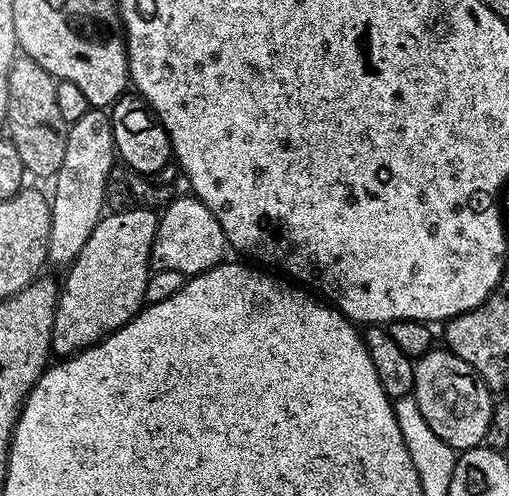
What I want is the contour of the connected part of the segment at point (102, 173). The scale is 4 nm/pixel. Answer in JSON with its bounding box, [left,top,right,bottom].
[48,107,118,267]

